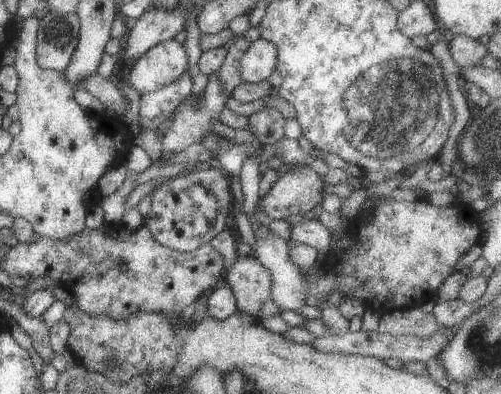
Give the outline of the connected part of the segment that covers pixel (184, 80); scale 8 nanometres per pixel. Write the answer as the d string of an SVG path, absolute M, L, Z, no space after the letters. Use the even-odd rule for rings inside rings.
M186 70L178 79L166 87L151 91L150 95L142 95L139 115L140 127L156 129L162 122L169 120L174 110L192 91L192 78Z

